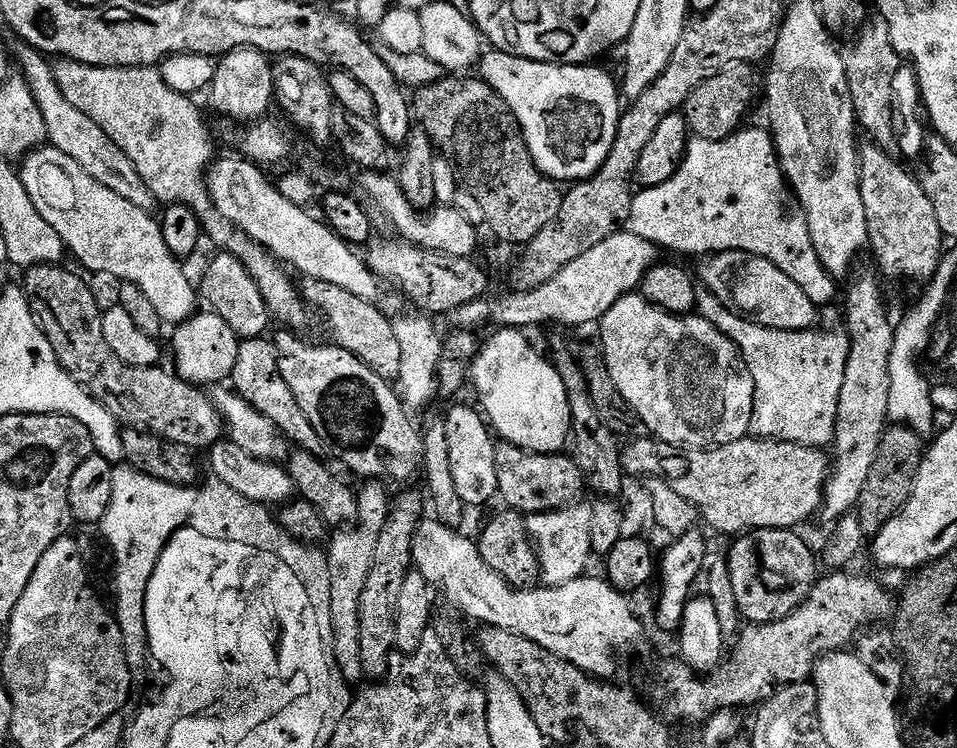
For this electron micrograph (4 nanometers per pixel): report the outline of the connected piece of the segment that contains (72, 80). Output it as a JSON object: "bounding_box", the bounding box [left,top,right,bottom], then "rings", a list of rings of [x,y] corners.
{"bounding_box":[52,59,306,330],"rings":[[[61,59],[52,69],[54,78],[58,82],[58,90],[66,96],[66,102],[82,110],[102,130],[114,141],[120,149],[134,162],[134,170],[146,182],[150,194],[161,205],[184,204],[200,219],[200,226],[205,237],[208,236],[217,245],[221,252],[229,252],[231,256],[236,256],[250,270],[250,278],[258,282],[258,290],[262,290],[262,298],[268,307],[269,317],[281,320],[281,325],[292,330],[300,330],[304,324],[304,311],[306,305],[301,289],[292,285],[292,280],[287,276],[287,271],[279,272],[278,261],[272,253],[267,252],[260,244],[255,244],[241,228],[236,228],[223,214],[214,206],[214,202],[208,193],[206,183],[206,169],[213,163],[212,156],[212,136],[208,133],[208,128],[204,125],[204,116],[200,113],[200,108],[195,104],[191,95],[175,92],[166,86],[162,78],[159,67],[150,68],[99,68],[89,64],[79,64],[73,60]]]}

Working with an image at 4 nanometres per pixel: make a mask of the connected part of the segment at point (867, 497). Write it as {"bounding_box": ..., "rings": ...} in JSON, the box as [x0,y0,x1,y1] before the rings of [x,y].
{"bounding_box":[858,427,925,533],"rings":[[[885,427],[874,464],[870,466],[870,478],[866,478],[866,486],[862,486],[858,505],[858,515],[865,533],[879,532],[880,527],[886,522],[890,522],[890,518],[894,518],[904,509],[914,490],[914,482],[920,469],[920,462],[924,459],[925,451],[922,438],[913,428]]]}

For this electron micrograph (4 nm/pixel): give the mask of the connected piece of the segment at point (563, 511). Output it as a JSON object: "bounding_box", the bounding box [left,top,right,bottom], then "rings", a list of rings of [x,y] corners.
{"bounding_box":[527,506,593,586],"rings":[[[580,506],[558,508],[555,512],[533,512],[527,517],[528,538],[536,549],[540,563],[539,579],[547,586],[558,586],[585,575],[588,556],[593,555],[590,546],[590,518]]]}

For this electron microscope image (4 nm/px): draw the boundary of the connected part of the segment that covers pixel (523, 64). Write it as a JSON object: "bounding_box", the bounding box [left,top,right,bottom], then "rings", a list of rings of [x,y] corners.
{"bounding_box":[498,58,622,182],"rings":[[[519,58],[507,62],[508,72],[501,74],[498,91],[520,126],[536,169],[557,182],[579,182],[595,174],[608,156],[612,139],[616,136],[616,127],[620,124],[622,96],[617,81],[615,84],[610,73],[596,68],[600,66],[543,64],[537,60]]]}

